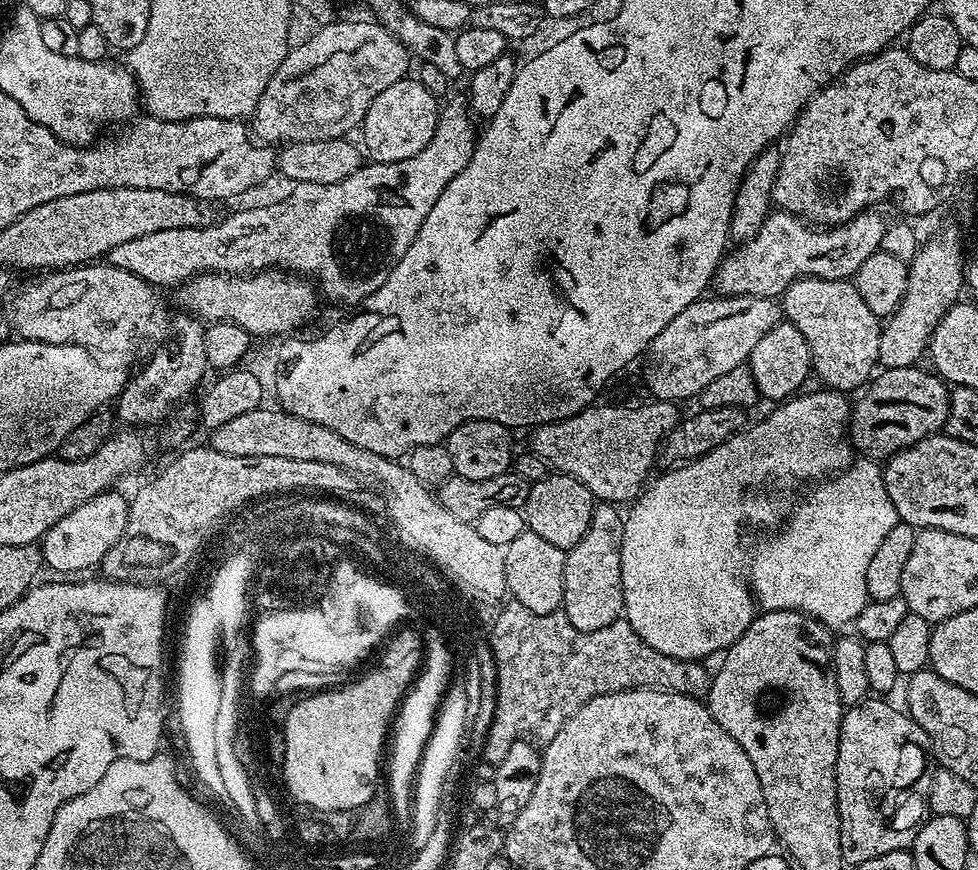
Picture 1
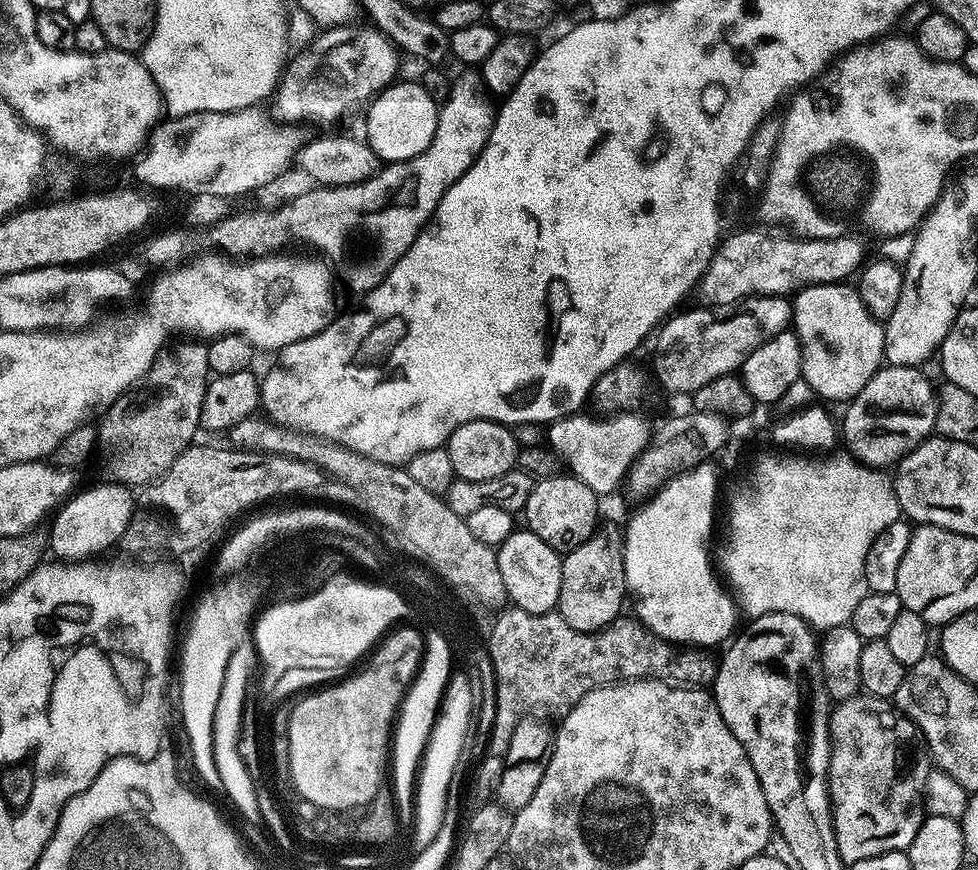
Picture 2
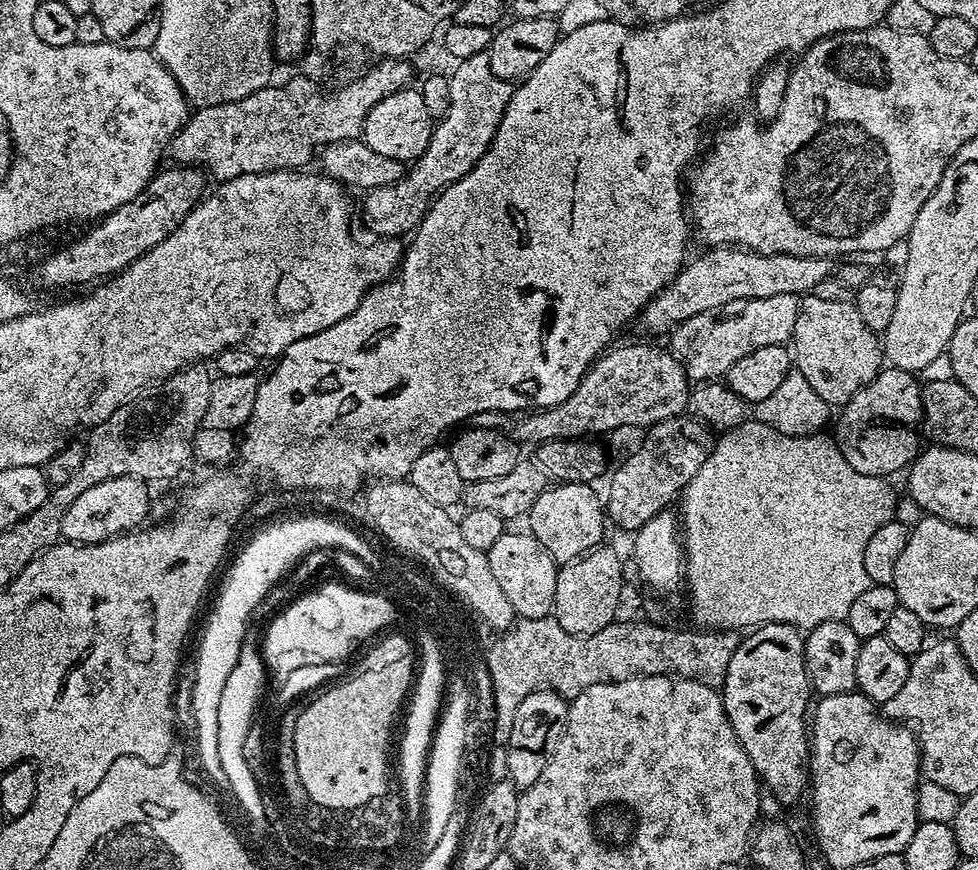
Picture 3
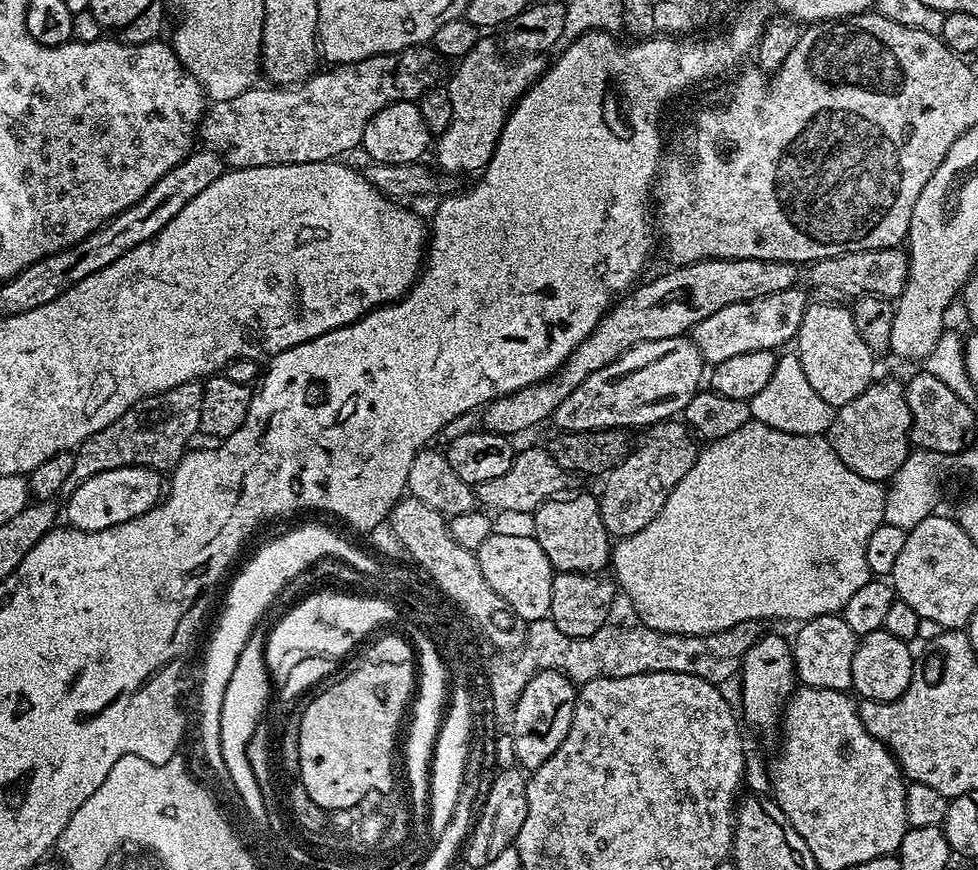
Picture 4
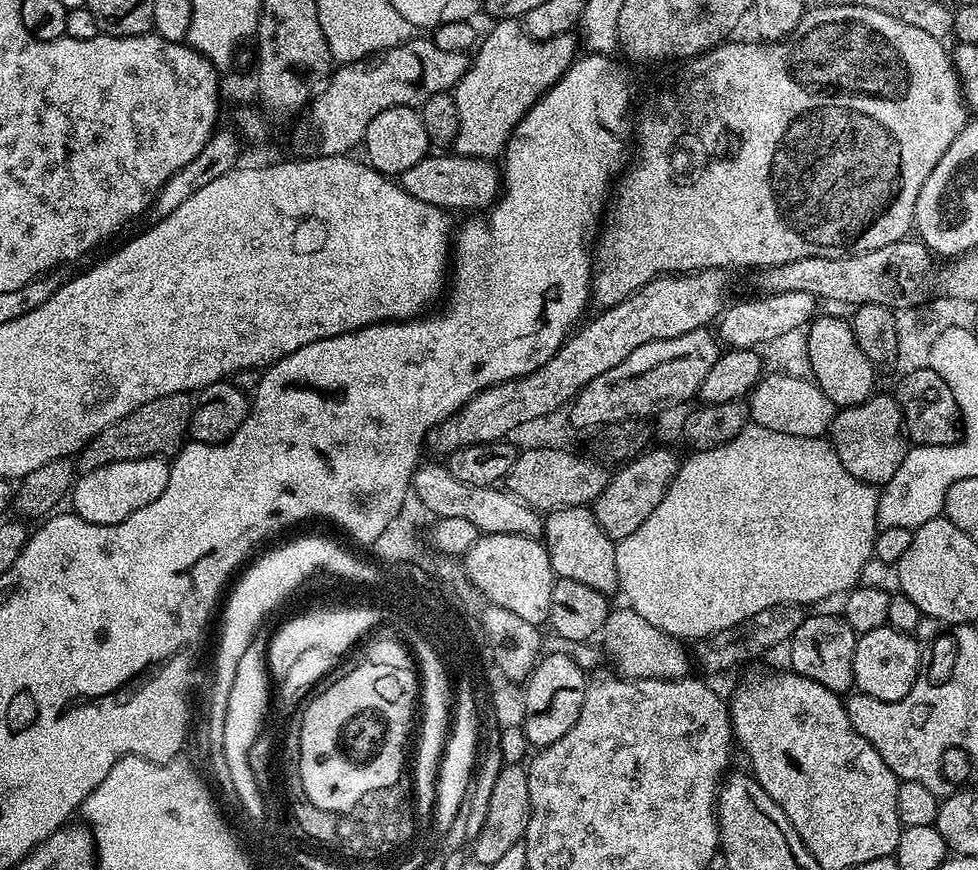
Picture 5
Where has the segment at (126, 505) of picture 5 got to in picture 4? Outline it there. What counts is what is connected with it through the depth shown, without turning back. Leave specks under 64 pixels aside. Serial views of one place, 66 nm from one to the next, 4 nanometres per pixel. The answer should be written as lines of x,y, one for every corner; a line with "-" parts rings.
142,465
122,466
121,469
106,470
104,473
94,474
92,478
86,478
86,480
67,497
67,523
78,530
97,532
98,530
106,530
110,526
118,526
122,522
130,522
134,518
146,514
151,508
156,507
162,496
162,491
160,492
160,478
162,478
162,476
159,471

